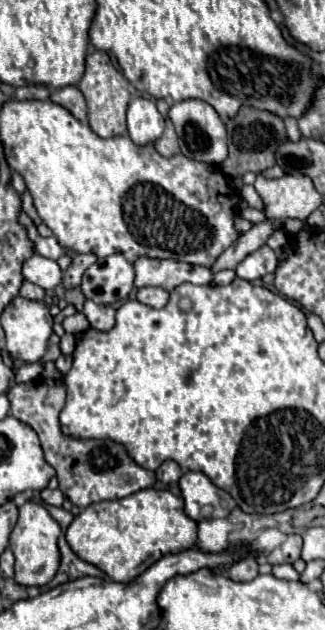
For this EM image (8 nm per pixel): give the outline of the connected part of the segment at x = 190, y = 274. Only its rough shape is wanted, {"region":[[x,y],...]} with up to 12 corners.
{"region":[[136,259],[136,287],[172,291],[208,285],[210,267],[176,259]]}

